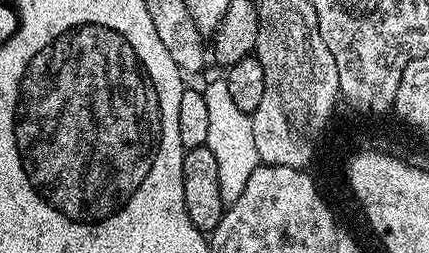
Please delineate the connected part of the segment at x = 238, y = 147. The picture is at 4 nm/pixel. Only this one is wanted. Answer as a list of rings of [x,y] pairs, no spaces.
[[[219,78],[204,85],[205,105],[208,106],[209,136],[208,148],[217,161],[217,176],[220,177],[221,198],[224,205],[231,205],[241,197],[250,176],[261,164],[257,156],[257,144],[254,143],[253,126],[250,115],[241,112],[230,97],[226,79]]]

